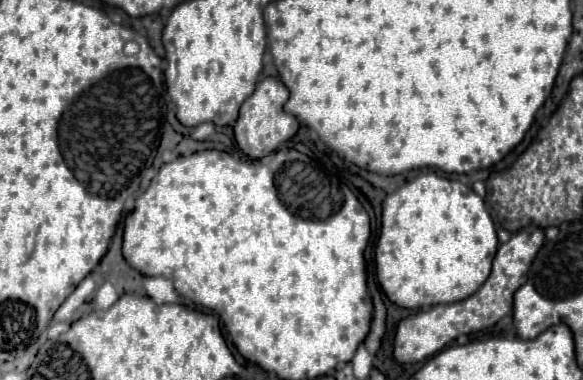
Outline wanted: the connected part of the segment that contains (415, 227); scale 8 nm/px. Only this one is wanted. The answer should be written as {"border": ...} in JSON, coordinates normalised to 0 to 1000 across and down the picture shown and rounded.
{"border":[[[729,455],[695,482],[657,529],[654,618],[643,655],[647,729],[664,782],[695,813],[726,813],[756,797],[784,797],[811,776],[839,729],[856,634],[846,576],[828,524],[791,476],[774,476],[746,455]]]}

